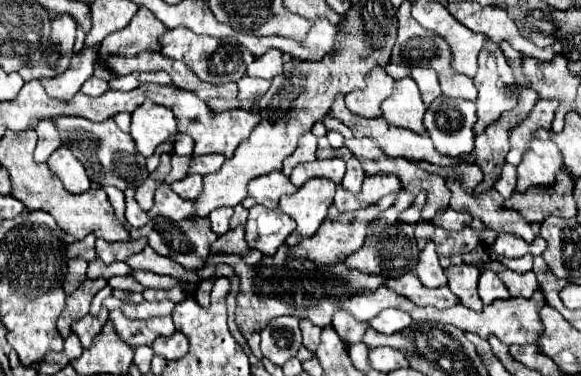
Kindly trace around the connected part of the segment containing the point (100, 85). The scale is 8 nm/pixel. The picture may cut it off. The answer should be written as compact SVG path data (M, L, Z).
M91 77L91 79L85 81L85 85L83 85L81 91L87 93L87 95L91 95L91 97L99 97L99 95L103 95L107 89L109 89L109 87L107 87L107 81L105 81L105 79Z

